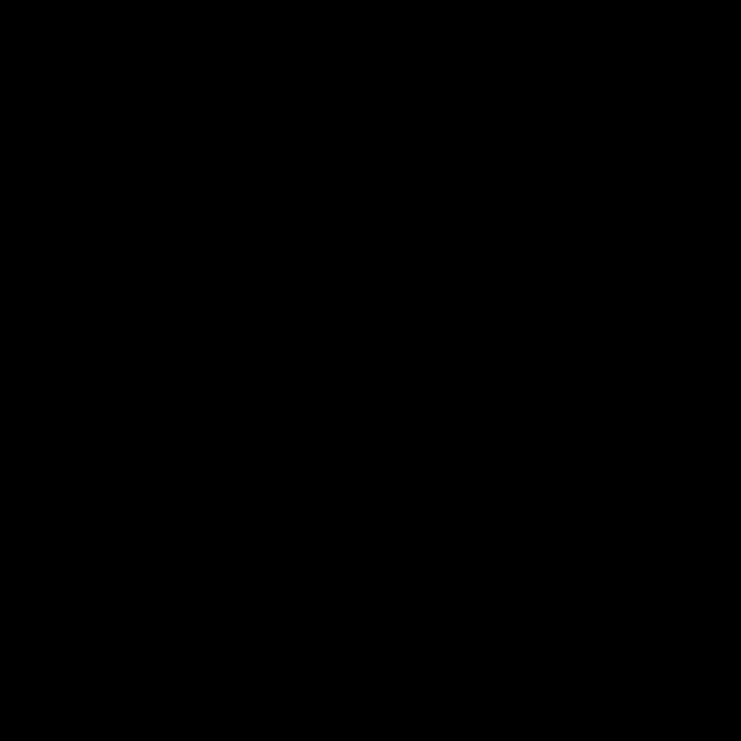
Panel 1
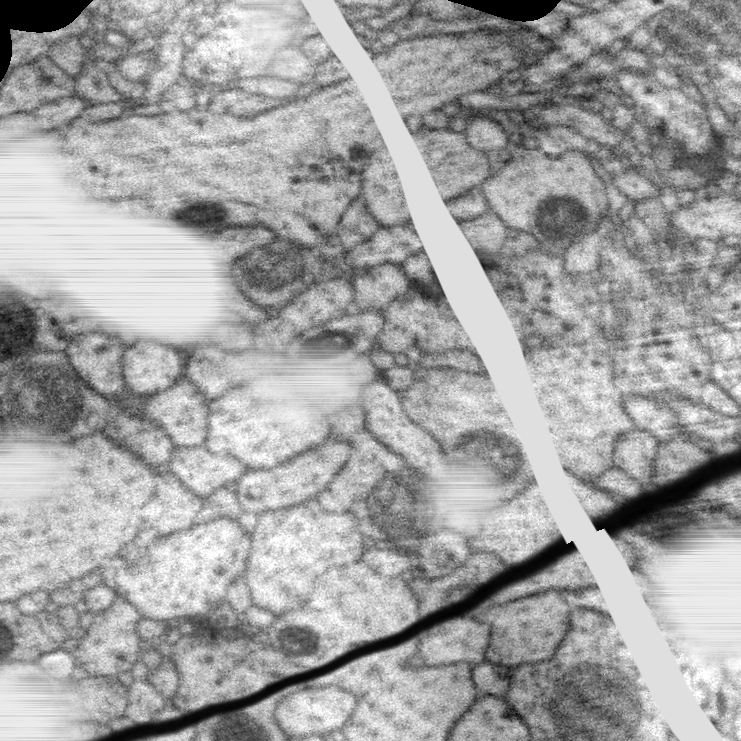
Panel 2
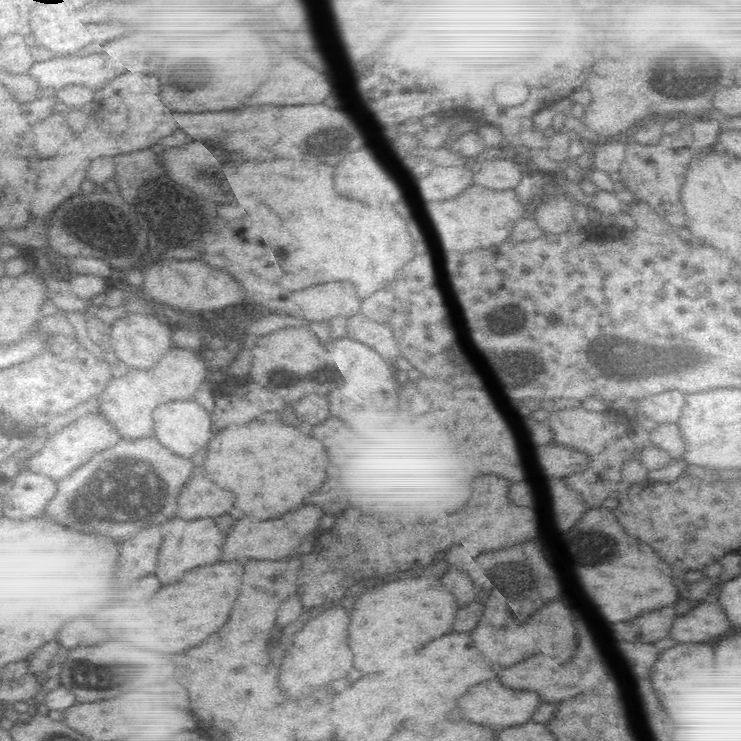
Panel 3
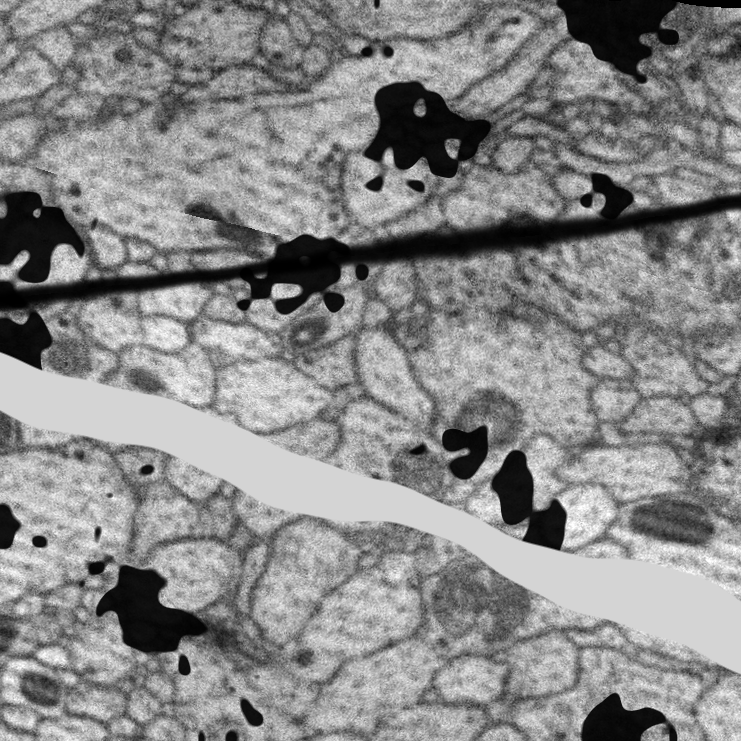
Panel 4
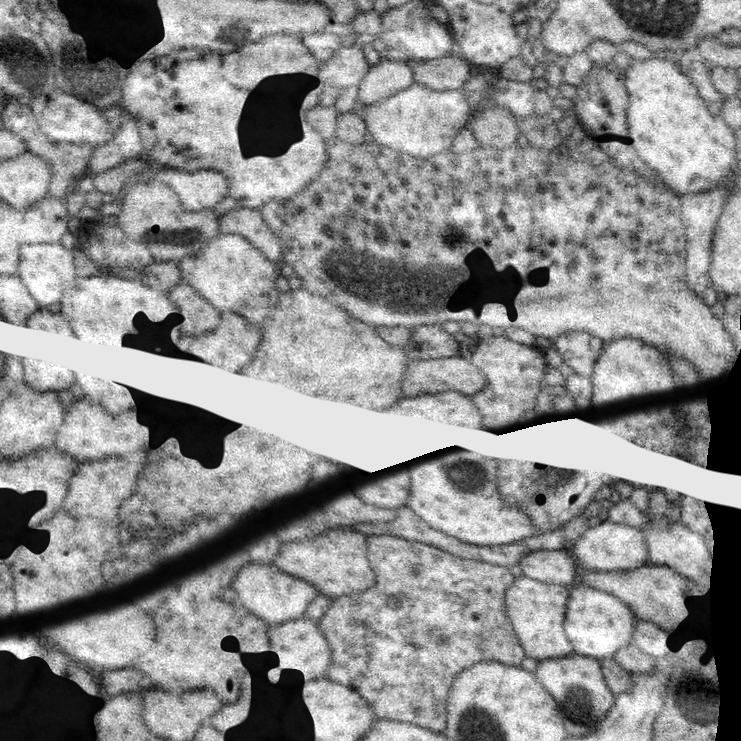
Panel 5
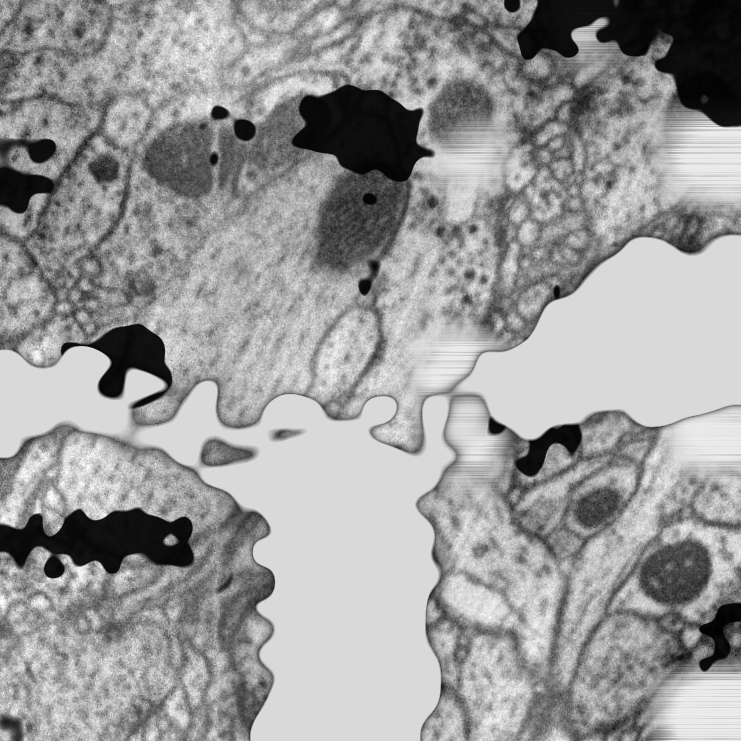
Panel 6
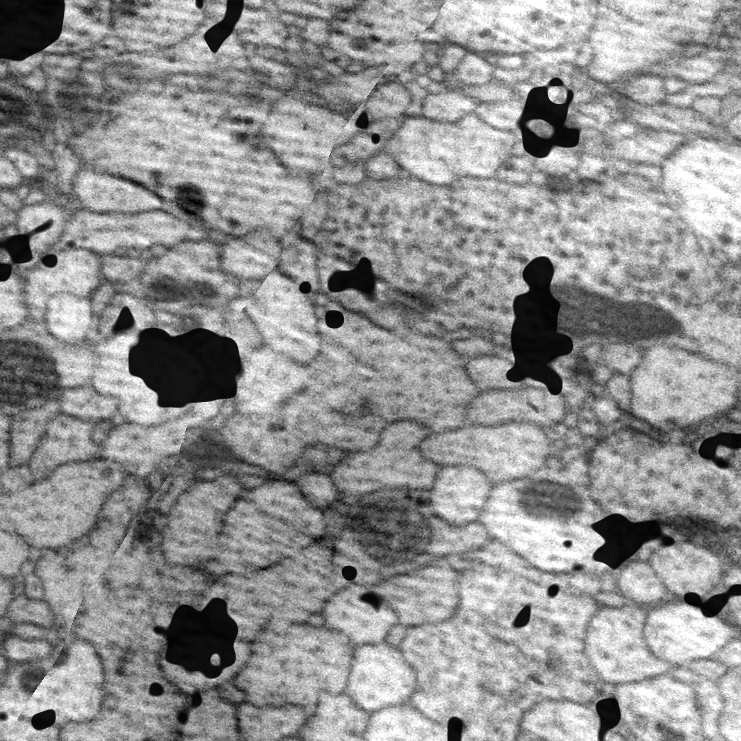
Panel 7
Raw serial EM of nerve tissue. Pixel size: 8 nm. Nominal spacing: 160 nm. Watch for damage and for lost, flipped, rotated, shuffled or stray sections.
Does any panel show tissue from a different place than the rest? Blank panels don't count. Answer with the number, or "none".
6

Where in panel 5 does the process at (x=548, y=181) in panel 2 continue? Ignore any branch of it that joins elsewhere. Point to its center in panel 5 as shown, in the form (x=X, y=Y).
(x=419, y=121)

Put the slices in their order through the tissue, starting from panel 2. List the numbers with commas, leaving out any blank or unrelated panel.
2, 4, 7, 3, 5

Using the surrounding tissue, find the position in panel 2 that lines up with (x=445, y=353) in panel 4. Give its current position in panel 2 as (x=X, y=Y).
(x=429, y=404)

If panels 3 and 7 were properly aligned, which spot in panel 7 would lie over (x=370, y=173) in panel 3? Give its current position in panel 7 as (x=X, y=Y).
(x=284, y=139)

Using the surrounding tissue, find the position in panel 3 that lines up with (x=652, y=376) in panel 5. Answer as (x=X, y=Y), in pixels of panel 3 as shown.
(x=735, y=418)

